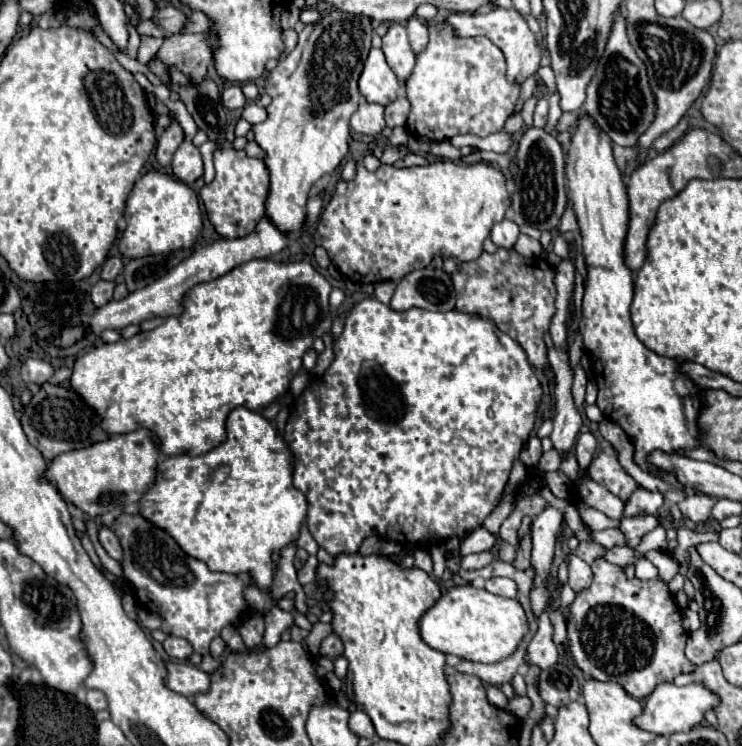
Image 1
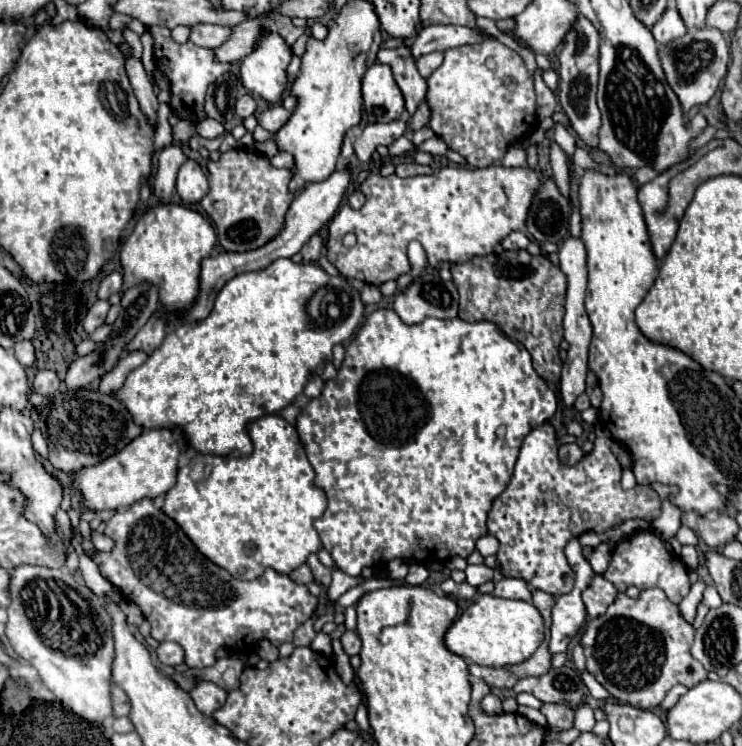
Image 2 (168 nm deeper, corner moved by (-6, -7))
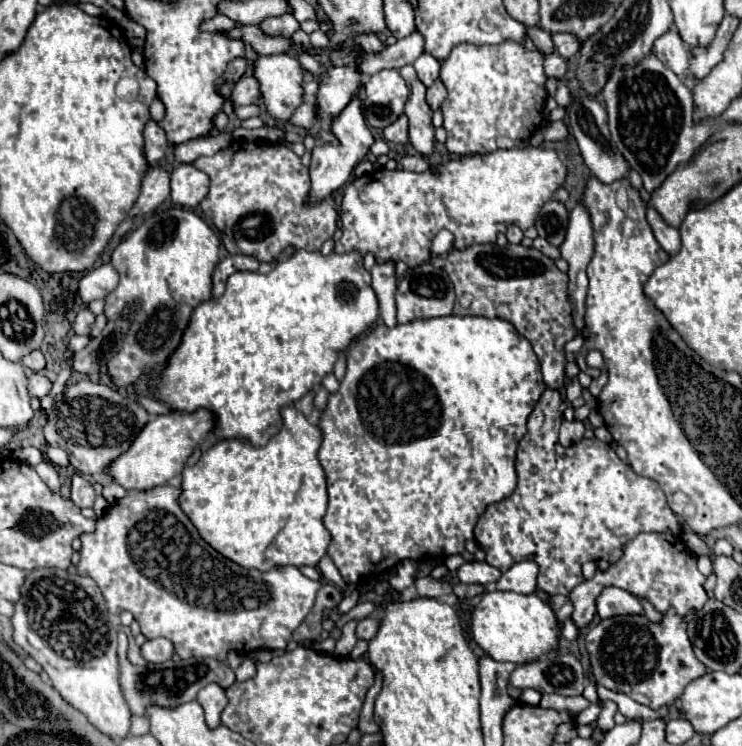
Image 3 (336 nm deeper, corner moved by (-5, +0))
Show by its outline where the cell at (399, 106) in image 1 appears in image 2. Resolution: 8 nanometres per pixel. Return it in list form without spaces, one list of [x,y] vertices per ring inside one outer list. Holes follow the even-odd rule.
[[[422,101],[422,103],[418,105],[418,111],[408,117],[408,129],[410,129],[410,131],[422,129],[422,127],[426,125],[428,117],[430,117],[430,107],[426,105],[426,101]]]

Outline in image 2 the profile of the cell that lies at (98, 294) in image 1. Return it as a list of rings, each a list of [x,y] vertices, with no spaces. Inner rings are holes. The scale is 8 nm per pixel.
[[[98,299],[98,301],[88,309],[88,315],[86,315],[84,321],[82,321],[86,333],[92,333],[96,327],[100,327],[100,325],[106,321],[108,309],[110,309],[110,303],[108,303],[108,301],[102,301],[102,299]]]

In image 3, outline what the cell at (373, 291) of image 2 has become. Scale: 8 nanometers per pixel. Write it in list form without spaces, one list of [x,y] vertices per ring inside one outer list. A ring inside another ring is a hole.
[[[389,260],[383,264],[375,264],[371,268],[371,276],[373,276],[373,290],[381,306],[381,318],[389,328],[393,328],[397,324],[395,320],[395,290],[397,290],[395,262]]]

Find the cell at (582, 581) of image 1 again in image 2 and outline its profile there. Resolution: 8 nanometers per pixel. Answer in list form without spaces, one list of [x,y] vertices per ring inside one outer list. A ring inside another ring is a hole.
[[[594,575],[590,587],[586,587],[586,591],[582,593],[588,617],[602,615],[614,599],[616,599],[616,587],[610,581],[606,581],[602,575]]]

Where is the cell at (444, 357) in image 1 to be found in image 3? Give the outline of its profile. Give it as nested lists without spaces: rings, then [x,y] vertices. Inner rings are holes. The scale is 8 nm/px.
[[[443,316],[443,318],[429,318],[429,320],[413,320],[409,324],[397,324],[395,328],[387,328],[385,324],[375,324],[369,332],[361,334],[351,346],[349,346],[349,352],[347,352],[347,374],[341,382],[341,388],[339,392],[331,394],[329,396],[329,404],[327,408],[323,410],[323,418],[321,418],[321,424],[319,428],[323,430],[323,444],[321,444],[321,450],[319,450],[319,460],[321,460],[321,466],[327,474],[327,488],[329,488],[329,508],[327,508],[327,514],[323,518],[325,522],[325,528],[331,532],[331,544],[329,544],[329,558],[333,560],[333,564],[337,566],[339,574],[343,576],[343,580],[347,584],[357,584],[359,578],[363,574],[369,574],[369,572],[383,572],[383,570],[391,570],[395,568],[395,564],[399,564],[401,560],[419,560],[423,556],[451,556],[451,554],[461,554],[465,550],[465,542],[473,538],[473,528],[477,524],[477,518],[485,512],[485,508],[493,502],[501,502],[505,498],[509,498],[517,486],[517,472],[515,472],[515,450],[517,450],[517,444],[519,440],[525,436],[527,432],[527,418],[533,410],[533,406],[537,404],[537,400],[541,398],[543,390],[545,390],[545,384],[543,384],[543,376],[541,376],[541,370],[539,370],[539,360],[529,344],[529,340],[525,340],[525,336],[521,336],[513,324],[509,324],[507,320],[501,320],[501,318],[483,318],[483,316]]]

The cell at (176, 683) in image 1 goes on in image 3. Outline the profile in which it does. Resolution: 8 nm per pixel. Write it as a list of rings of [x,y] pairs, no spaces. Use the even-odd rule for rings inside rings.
[[[209,684],[197,694],[197,702],[205,710],[205,724],[209,728],[217,728],[221,724],[221,712],[227,704],[225,690],[219,684]]]

